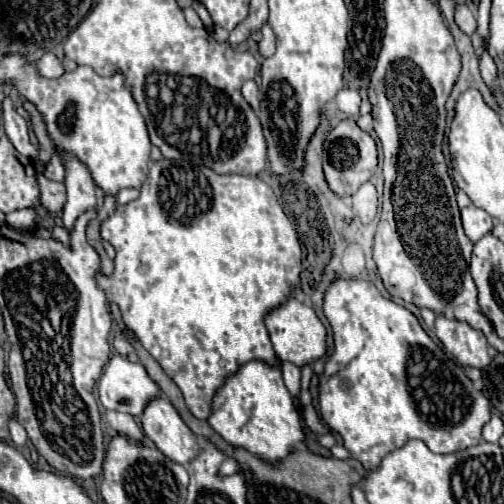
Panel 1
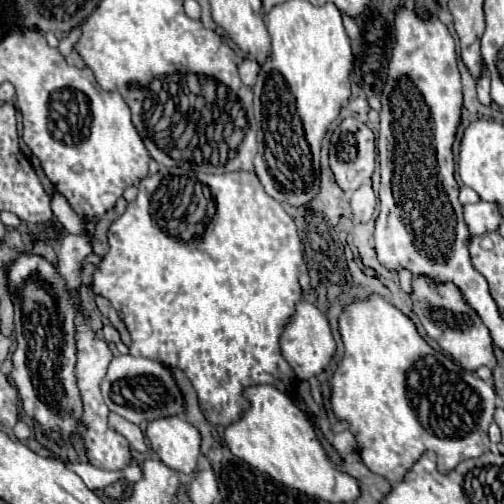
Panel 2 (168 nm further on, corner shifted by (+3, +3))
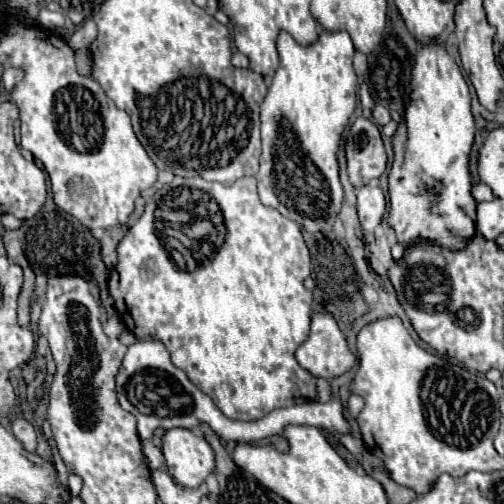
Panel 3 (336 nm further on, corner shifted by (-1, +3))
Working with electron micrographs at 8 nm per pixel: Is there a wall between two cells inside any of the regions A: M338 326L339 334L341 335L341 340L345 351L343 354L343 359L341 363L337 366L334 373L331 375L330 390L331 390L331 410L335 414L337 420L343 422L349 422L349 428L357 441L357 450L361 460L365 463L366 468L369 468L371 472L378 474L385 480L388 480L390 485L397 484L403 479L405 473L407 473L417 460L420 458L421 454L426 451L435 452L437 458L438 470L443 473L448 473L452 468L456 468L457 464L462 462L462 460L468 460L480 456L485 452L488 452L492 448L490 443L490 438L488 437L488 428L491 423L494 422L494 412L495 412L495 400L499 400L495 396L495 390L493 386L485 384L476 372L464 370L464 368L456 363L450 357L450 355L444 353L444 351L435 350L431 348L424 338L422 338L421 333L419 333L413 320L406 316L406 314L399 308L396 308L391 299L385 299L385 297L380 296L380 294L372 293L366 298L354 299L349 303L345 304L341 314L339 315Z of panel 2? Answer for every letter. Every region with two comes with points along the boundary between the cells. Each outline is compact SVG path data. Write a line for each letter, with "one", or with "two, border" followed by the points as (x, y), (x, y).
A: one

